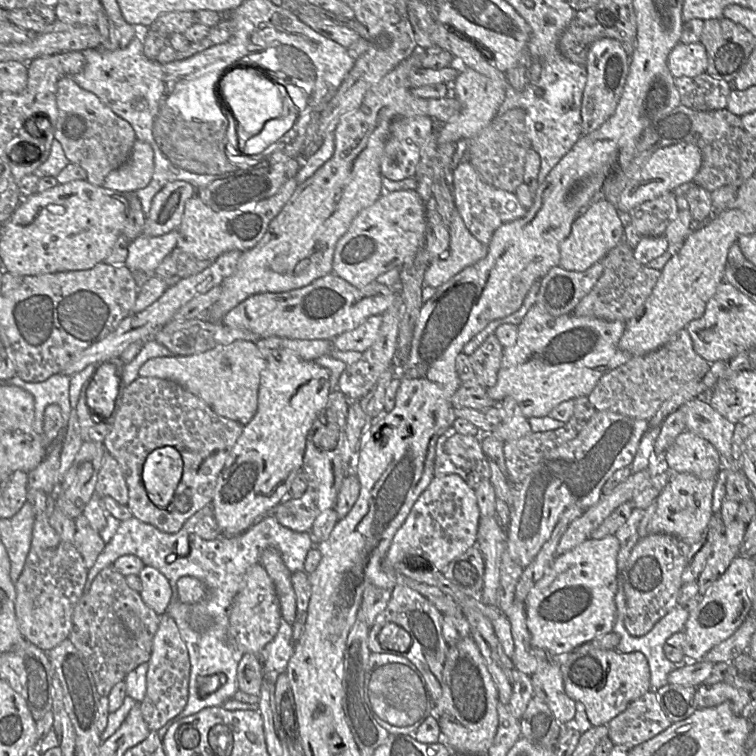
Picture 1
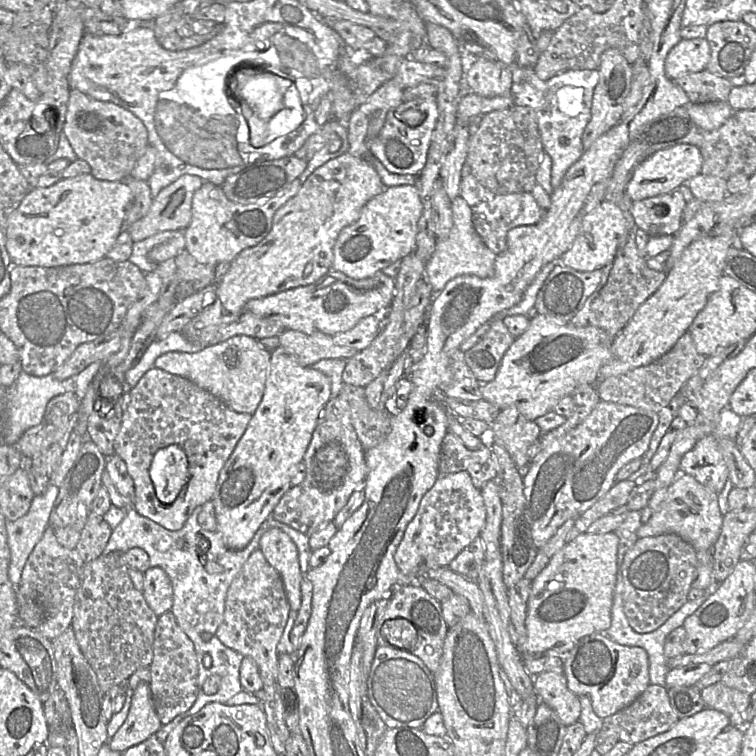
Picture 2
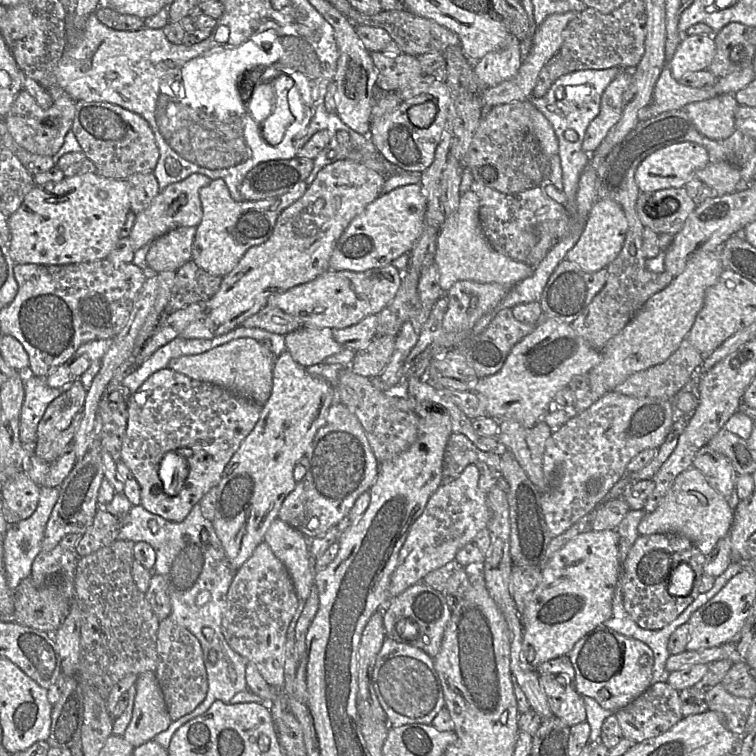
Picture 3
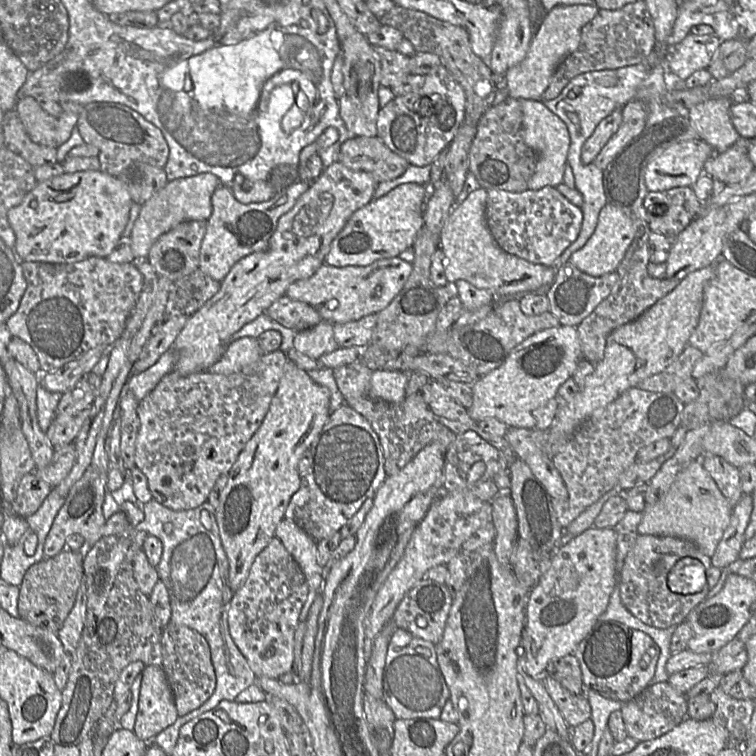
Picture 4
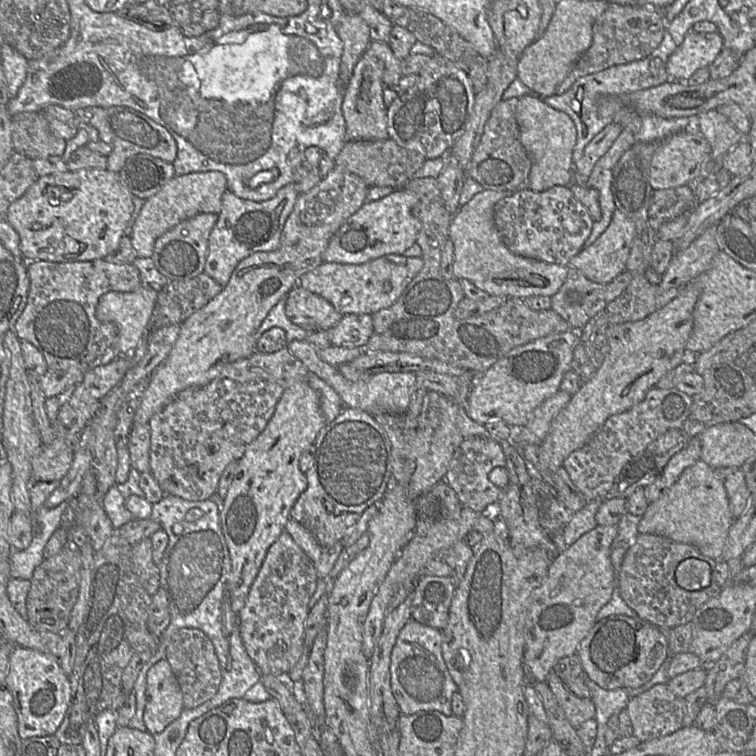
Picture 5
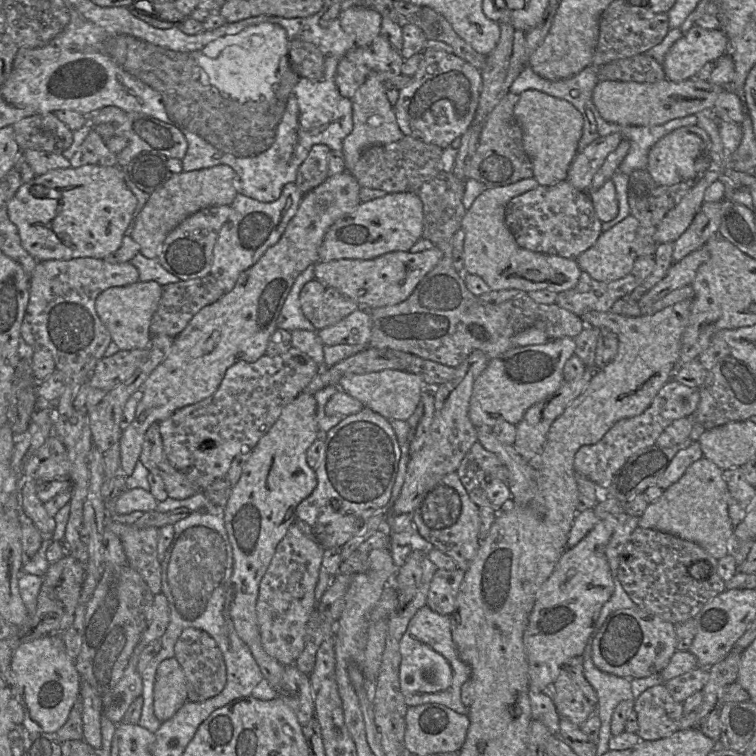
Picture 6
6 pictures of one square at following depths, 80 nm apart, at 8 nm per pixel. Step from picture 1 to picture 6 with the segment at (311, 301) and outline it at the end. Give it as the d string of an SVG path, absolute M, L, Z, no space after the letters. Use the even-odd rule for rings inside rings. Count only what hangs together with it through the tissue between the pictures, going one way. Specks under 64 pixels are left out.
M437 247L418 253L396 251L374 259L339 259L315 264L314 279L333 287L353 300L360 309L392 306L406 300L419 282L442 259L443 252Z

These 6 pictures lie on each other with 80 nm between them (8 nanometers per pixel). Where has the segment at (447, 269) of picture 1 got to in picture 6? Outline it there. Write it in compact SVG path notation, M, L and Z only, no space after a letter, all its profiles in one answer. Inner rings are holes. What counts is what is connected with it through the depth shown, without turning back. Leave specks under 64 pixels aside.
M533 177L508 186L489 188L475 199L463 217L461 229L465 232L465 273L480 276L491 290L518 289L529 293L547 289L560 293L574 288L579 282L582 270L576 259L524 249L517 244L513 233L506 224L507 204L513 198L538 186L539 183Z

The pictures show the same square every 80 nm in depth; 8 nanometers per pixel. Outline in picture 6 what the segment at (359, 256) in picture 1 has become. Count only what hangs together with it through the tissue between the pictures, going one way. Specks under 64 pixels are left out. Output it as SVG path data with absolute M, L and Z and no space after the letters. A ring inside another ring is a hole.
M387 193L361 202L327 230L319 248L320 262L339 259L374 259L386 253L409 251L423 232L423 204L414 193Z

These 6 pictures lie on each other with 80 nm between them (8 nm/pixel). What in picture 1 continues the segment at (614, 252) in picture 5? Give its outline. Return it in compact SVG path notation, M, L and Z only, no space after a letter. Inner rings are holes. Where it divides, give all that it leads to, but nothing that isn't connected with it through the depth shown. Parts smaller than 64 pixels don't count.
M603 199L581 215L572 225L569 236L560 246L559 265L568 271L583 272L605 256L624 239L623 215L607 199Z

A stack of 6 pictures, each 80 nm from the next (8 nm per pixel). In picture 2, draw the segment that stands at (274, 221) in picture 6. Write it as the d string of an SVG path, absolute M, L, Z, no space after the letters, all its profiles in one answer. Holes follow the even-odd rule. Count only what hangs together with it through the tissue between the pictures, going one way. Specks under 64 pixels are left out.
M295 179L285 190L270 199L260 203L242 205L231 202L220 186L205 181L192 198L192 218L190 224L184 230L185 250L201 264L217 265L223 262L231 263L241 251L257 245L268 235L275 213L298 193L303 183L299 179Z

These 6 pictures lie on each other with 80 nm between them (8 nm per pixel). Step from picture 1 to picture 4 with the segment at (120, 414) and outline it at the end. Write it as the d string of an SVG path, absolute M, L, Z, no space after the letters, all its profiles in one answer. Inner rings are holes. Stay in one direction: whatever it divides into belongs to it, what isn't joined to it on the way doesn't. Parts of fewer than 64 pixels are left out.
M278 349L263 354L251 374L221 375L204 371L181 376L171 371L138 402L140 427L134 461L135 467L147 477L152 500L175 511L194 509L207 501L216 480L230 471L246 443L260 427L288 360L287 354Z

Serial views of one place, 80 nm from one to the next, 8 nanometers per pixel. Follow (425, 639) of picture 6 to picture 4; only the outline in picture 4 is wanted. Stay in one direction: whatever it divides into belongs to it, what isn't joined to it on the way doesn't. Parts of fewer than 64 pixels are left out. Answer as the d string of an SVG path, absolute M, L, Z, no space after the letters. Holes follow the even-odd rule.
M396 629L387 648L383 670L383 701L396 719L439 719L450 697L450 691L437 662L436 645L413 636L404 629Z

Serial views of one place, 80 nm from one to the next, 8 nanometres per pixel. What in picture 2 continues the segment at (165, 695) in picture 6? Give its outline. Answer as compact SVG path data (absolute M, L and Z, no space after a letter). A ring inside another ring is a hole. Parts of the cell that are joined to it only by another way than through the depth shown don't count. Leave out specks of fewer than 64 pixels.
M140 682L133 691L127 718L107 741L111 750L120 753L142 743L162 727L152 700L149 682Z

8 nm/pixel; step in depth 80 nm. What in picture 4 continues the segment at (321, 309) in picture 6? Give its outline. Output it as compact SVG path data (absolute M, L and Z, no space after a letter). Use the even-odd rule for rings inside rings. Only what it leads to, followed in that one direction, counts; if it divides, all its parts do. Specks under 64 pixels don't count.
M283 295L264 312L282 326L297 332L311 328L322 320L311 305Z

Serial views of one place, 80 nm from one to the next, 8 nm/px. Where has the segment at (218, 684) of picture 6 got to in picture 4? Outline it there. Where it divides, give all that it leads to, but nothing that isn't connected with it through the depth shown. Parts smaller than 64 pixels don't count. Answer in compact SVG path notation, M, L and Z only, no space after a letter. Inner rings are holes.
M169 622L161 631L161 655L161 666L172 690L178 716L184 716L200 707L215 690L216 675L209 644L197 631Z

